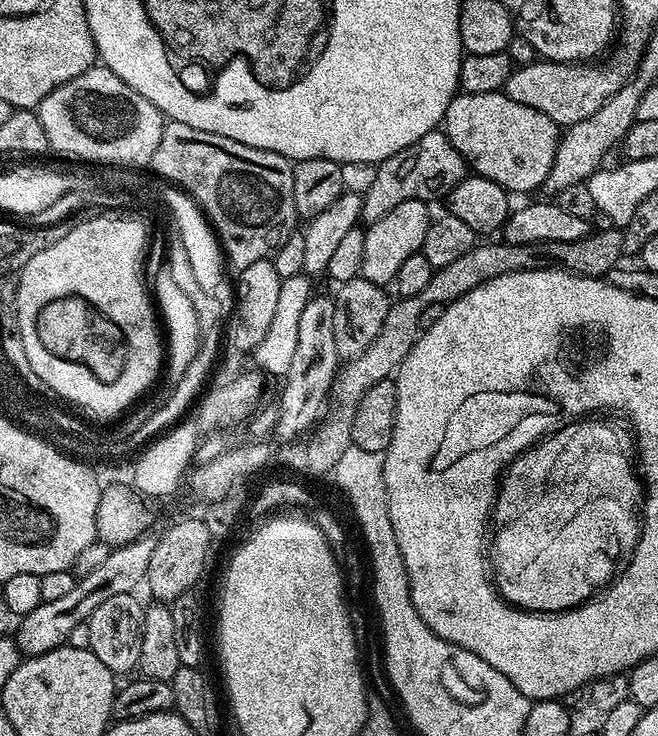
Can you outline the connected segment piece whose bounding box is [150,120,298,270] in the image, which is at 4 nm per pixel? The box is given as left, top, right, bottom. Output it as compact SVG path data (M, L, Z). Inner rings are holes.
M177 120L165 123L162 142L158 142L158 150L154 150L150 165L155 175L176 185L196 201L196 207L207 216L216 239L220 241L227 263L231 267L233 264L236 270L250 266L250 262L269 259L282 242L293 235L295 228L292 227L298 223L293 167L293 161L287 156L234 142L234 138L222 138L222 134L194 130L194 126L186 126Z

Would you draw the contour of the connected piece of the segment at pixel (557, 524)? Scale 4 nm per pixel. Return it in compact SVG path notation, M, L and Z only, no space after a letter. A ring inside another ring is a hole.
M576 418L545 435L539 443L528 451L521 452L508 465L498 485L496 502L490 517L490 568L500 595L517 608L541 614L579 608L581 604L593 599L617 575L622 561L631 557L636 550L636 543L640 540L642 531L642 476L638 471L638 449L633 433L627 427L619 428L616 424L607 424L604 420L596 419L600 418Z

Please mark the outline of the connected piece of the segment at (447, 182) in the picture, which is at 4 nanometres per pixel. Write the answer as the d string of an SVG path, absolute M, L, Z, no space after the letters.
M437 130L418 138L406 150L398 150L390 158L380 161L375 165L372 181L368 184L368 189L362 192L362 203L360 206L360 220L365 225L378 222L382 214L394 210L394 206L402 202L411 200L423 200L433 202L439 198L447 197L458 182L462 182L466 175L466 165L462 154L454 150L452 143L443 131Z

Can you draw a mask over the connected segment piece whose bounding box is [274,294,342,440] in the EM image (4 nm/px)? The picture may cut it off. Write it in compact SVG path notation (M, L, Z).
M313 295L303 307L298 321L298 346L289 372L282 377L284 389L280 392L280 409L274 415L278 439L292 440L299 432L307 433L313 427L325 411L341 363L338 346L334 346L334 299L331 295Z

